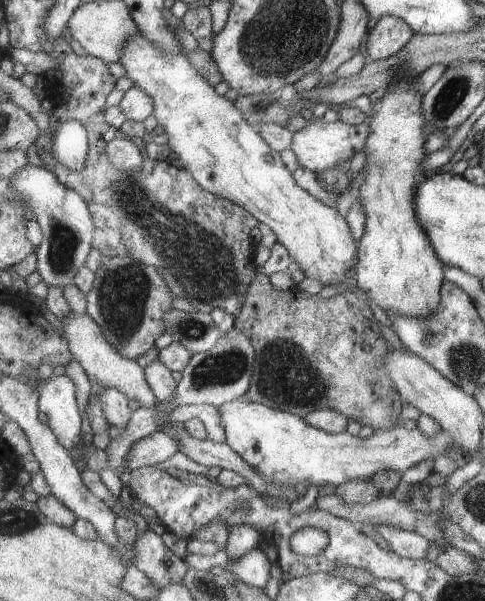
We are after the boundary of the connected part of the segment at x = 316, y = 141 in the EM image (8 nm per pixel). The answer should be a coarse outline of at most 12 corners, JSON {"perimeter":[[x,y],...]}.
{"perimeter":[[318,118],[291,150],[311,172],[337,168],[366,147],[369,122]]}

